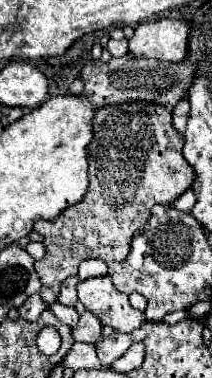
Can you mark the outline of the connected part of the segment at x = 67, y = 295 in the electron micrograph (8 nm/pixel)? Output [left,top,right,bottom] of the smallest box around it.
[57,276,79,306]

